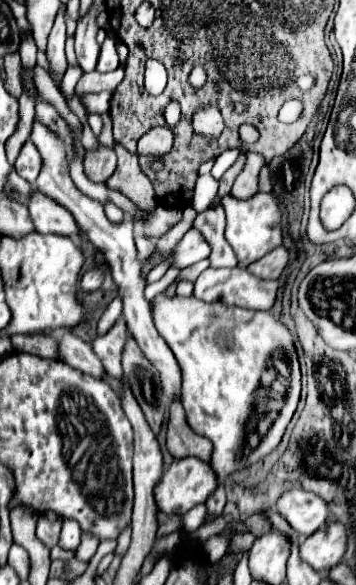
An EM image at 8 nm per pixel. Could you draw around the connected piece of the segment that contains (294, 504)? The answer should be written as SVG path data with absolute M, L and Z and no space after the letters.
M304 489L286 491L276 501L276 509L300 537L310 537L326 523L328 517L326 501Z

